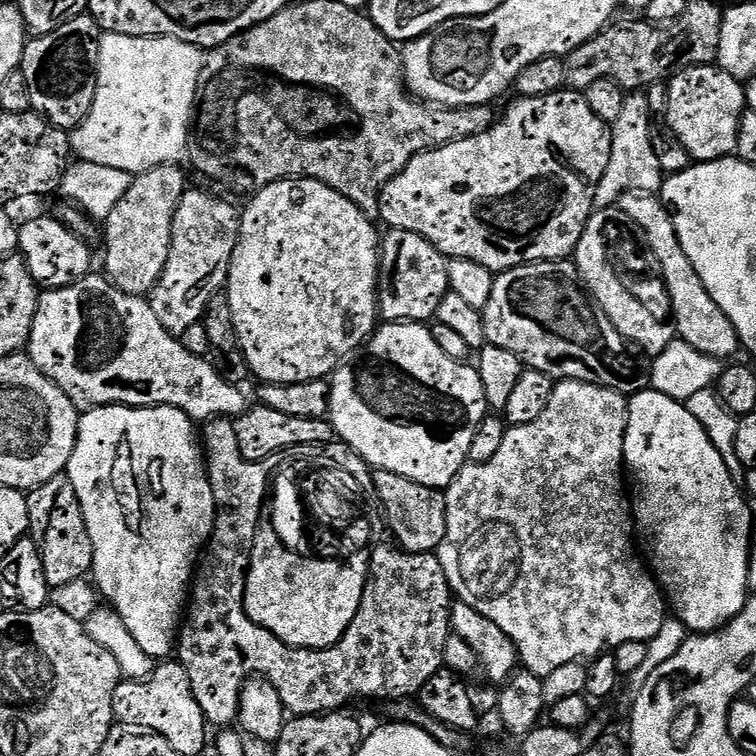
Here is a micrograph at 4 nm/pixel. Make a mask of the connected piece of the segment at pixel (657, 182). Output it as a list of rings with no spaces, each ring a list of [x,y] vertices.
[[[636,90],[626,95],[626,103],[618,122],[610,125],[612,129],[612,149],[610,166],[602,174],[602,182],[596,187],[595,207],[608,210],[608,207],[619,205],[620,199],[628,192],[656,194],[662,188],[662,173],[658,166],[658,154],[654,154],[653,117],[650,115],[650,102],[643,91]]]

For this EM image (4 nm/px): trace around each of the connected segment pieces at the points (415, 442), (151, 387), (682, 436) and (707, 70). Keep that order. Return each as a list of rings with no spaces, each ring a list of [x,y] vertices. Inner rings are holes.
[[[420,322],[381,323],[371,339],[365,343],[359,355],[355,357],[355,360],[356,365],[353,368],[341,366],[330,377],[332,385],[330,423],[337,437],[352,448],[373,469],[398,474],[402,478],[410,478],[422,486],[447,490],[452,485],[454,477],[464,469],[465,464],[469,463],[468,455],[470,454],[470,446],[474,442],[474,434],[478,434],[478,426],[490,412],[486,402],[486,390],[482,390],[482,378],[479,371],[473,365],[471,368],[471,363],[461,362],[442,354],[442,346],[438,346],[438,342],[434,342],[431,327]]]
[[[96,275],[84,276],[70,286],[49,288],[41,295],[40,301],[36,303],[36,313],[26,349],[26,354],[34,362],[34,366],[38,366],[38,370],[42,370],[42,374],[46,374],[46,378],[55,382],[66,394],[66,398],[70,398],[70,402],[74,402],[74,406],[78,410],[105,408],[107,404],[124,404],[128,408],[159,408],[163,406],[182,410],[194,422],[207,422],[213,418],[235,418],[244,413],[246,401],[244,401],[243,394],[240,393],[241,389],[237,385],[226,382],[226,378],[222,378],[222,374],[216,369],[216,365],[211,359],[190,354],[190,350],[186,350],[184,343],[169,334],[166,326],[162,326],[162,322],[158,322],[158,314],[154,314],[151,303],[145,297],[126,294],[117,284],[113,284],[107,275]]]
[[[655,390],[636,393],[628,401],[624,468],[630,481],[635,535],[646,556],[648,551],[651,571],[671,611],[676,611],[675,619],[681,620],[692,634],[716,632],[729,624],[744,609],[750,595],[748,551],[752,548],[752,512],[737,477],[727,470],[722,454],[715,449],[701,422],[690,414],[684,402]]]
[[[716,66],[687,68],[676,73],[668,85],[667,131],[686,146],[693,161],[731,157],[738,142],[738,126],[746,110],[746,88],[729,72]]]

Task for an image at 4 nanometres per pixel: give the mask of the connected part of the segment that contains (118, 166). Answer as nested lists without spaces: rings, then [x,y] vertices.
[[[103,33],[98,50],[94,102],[87,118],[70,132],[75,159],[133,174],[183,161],[188,150],[188,131],[192,128],[196,111],[198,78],[204,69],[205,59],[205,49],[178,38]]]

